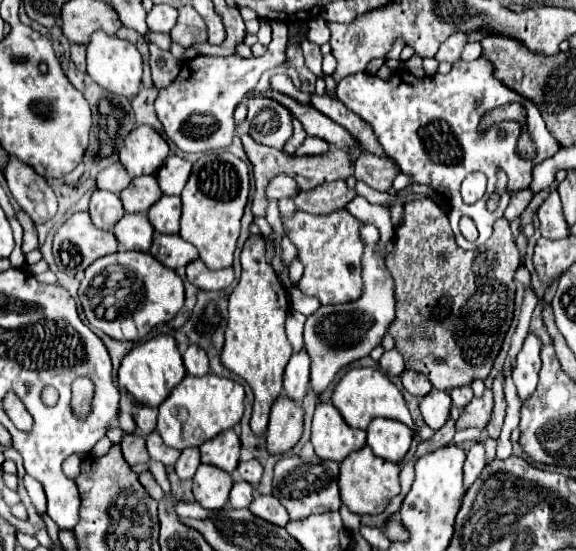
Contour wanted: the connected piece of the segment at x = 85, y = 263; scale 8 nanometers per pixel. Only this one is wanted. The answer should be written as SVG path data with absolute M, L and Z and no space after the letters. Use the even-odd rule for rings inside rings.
M88 212L72 214L58 228L52 246L56 266L68 276L74 276L76 272L84 272L94 260L112 254L116 250L118 250L116 236L112 232L104 232L96 228ZM88 232L98 232L98 242L94 242L96 236Z

